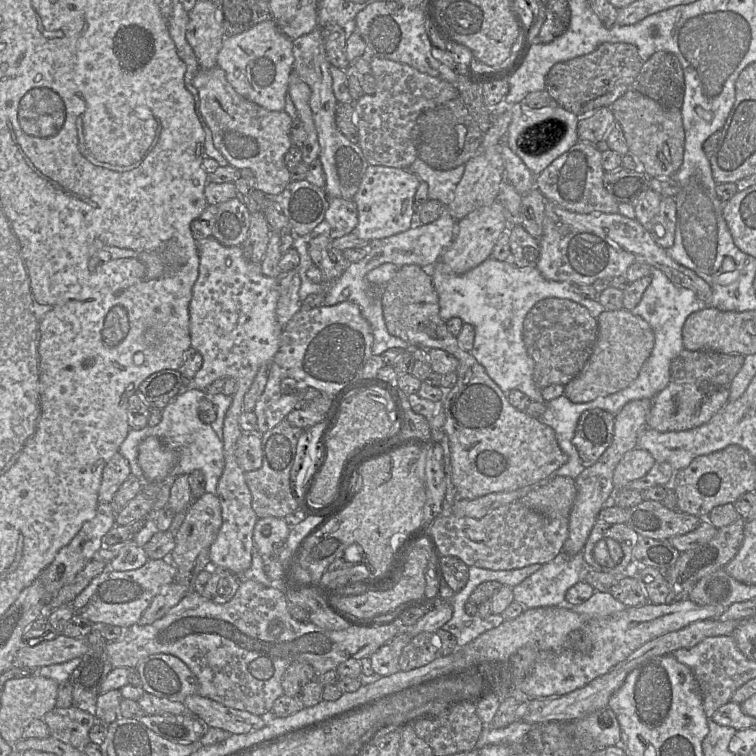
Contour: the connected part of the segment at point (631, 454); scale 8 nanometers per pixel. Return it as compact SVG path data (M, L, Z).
M635 447L628 451L614 470L613 483L615 489L622 489L631 482L644 477L655 462L653 456L647 450Z

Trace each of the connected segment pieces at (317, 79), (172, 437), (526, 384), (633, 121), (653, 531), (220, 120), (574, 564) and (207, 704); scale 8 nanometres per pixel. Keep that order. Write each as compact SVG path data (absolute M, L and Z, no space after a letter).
M320 27L293 40L293 56L293 73L311 89L310 107L320 146L318 160L322 164L326 179L324 190L329 198L352 200L369 164L359 145L350 142L337 128L335 122L337 100L333 93L330 63L327 60Z
M198 388L179 393L162 410L162 417L158 424L142 429L130 428L120 445L119 452L126 458L131 474L138 478L143 488L149 483L145 480L137 460L138 447L145 438L155 436L178 453L178 462L169 474L169 478L174 480L178 475L189 475L194 470L201 470L205 477L205 491L217 495L218 481L225 464L223 440L218 438L210 424L202 422L198 417L198 404L203 398L205 398L205 391Z
M490 257L477 267L461 275L442 273L442 265L438 261L433 267L424 269L432 277L438 294L440 317L444 321L458 317L464 323L471 324L474 327L475 339L470 353L485 368L488 376L504 393L519 390L532 401L543 402L544 400L541 394L542 390L535 384L534 362L529 356L523 340L523 323L530 309L541 299L554 297L568 299L584 306L595 319L606 310L598 299L587 299L579 295L573 284L547 280L536 267L518 267L511 261L499 261Z
M629 89L609 107L624 133L629 152L641 163L642 171L650 177L672 177L683 163L685 146L685 129L680 110L667 110L657 102Z
M643 500L629 509L627 524L640 536L668 540L695 530L702 518L679 510L671 510L661 502Z
M215 66L199 69L192 81L200 99L200 112L212 132L215 147L228 163L238 170L249 169L255 177L256 186L266 195L281 193L291 182L290 171L284 163L284 156L292 146L289 132L292 118L283 111L269 111L239 95L227 81L224 70Z
M563 550L550 562L513 587L514 600L527 608L566 605L567 590L580 581L583 551L569 556Z
M200 694L187 696L183 703L208 726L223 729L231 734L249 733L266 724L266 717L225 706Z

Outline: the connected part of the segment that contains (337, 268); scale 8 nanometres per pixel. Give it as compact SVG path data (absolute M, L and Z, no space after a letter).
M323 234L308 237L308 253L313 264L320 269L323 283L334 282L349 264L344 258L343 251L333 246L332 240Z

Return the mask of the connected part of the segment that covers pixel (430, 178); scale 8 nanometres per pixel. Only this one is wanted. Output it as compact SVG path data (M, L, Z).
M417 158L407 170L428 184L428 198L430 200L438 200L448 206L454 199L455 190L463 176L465 165L441 171L431 168L423 160Z

